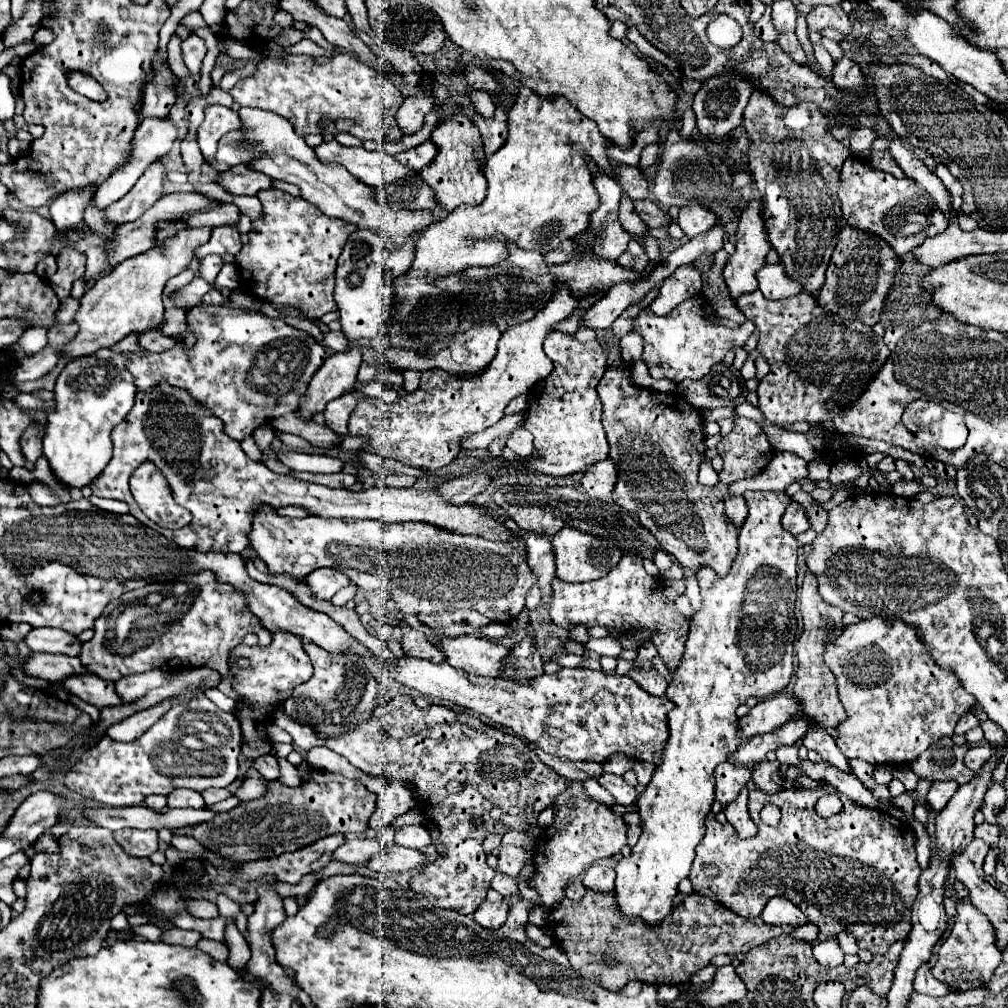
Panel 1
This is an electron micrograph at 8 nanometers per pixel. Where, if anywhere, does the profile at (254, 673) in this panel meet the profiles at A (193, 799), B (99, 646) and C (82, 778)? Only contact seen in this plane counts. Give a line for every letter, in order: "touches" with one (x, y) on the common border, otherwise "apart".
A: apart
B: touches (230, 652)
C: touches (241, 734)

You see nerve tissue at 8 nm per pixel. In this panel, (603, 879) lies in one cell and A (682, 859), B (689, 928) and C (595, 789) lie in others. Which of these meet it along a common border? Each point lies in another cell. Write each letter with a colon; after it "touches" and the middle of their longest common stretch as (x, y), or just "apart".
A: touches (614, 880)
B: touches (599, 891)
C: apart

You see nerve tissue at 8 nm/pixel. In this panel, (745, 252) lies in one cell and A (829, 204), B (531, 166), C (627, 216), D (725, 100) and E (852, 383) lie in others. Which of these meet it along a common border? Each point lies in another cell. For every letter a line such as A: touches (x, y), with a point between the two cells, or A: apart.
A: touches (764, 230)
B: apart
C: apart
D: apart
E: touches (745, 292)

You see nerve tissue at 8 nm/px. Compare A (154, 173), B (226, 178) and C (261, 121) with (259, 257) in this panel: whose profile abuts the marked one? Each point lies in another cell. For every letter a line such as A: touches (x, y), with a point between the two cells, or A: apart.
A: apart
B: touches (263, 189)
C: touches (328, 215)

